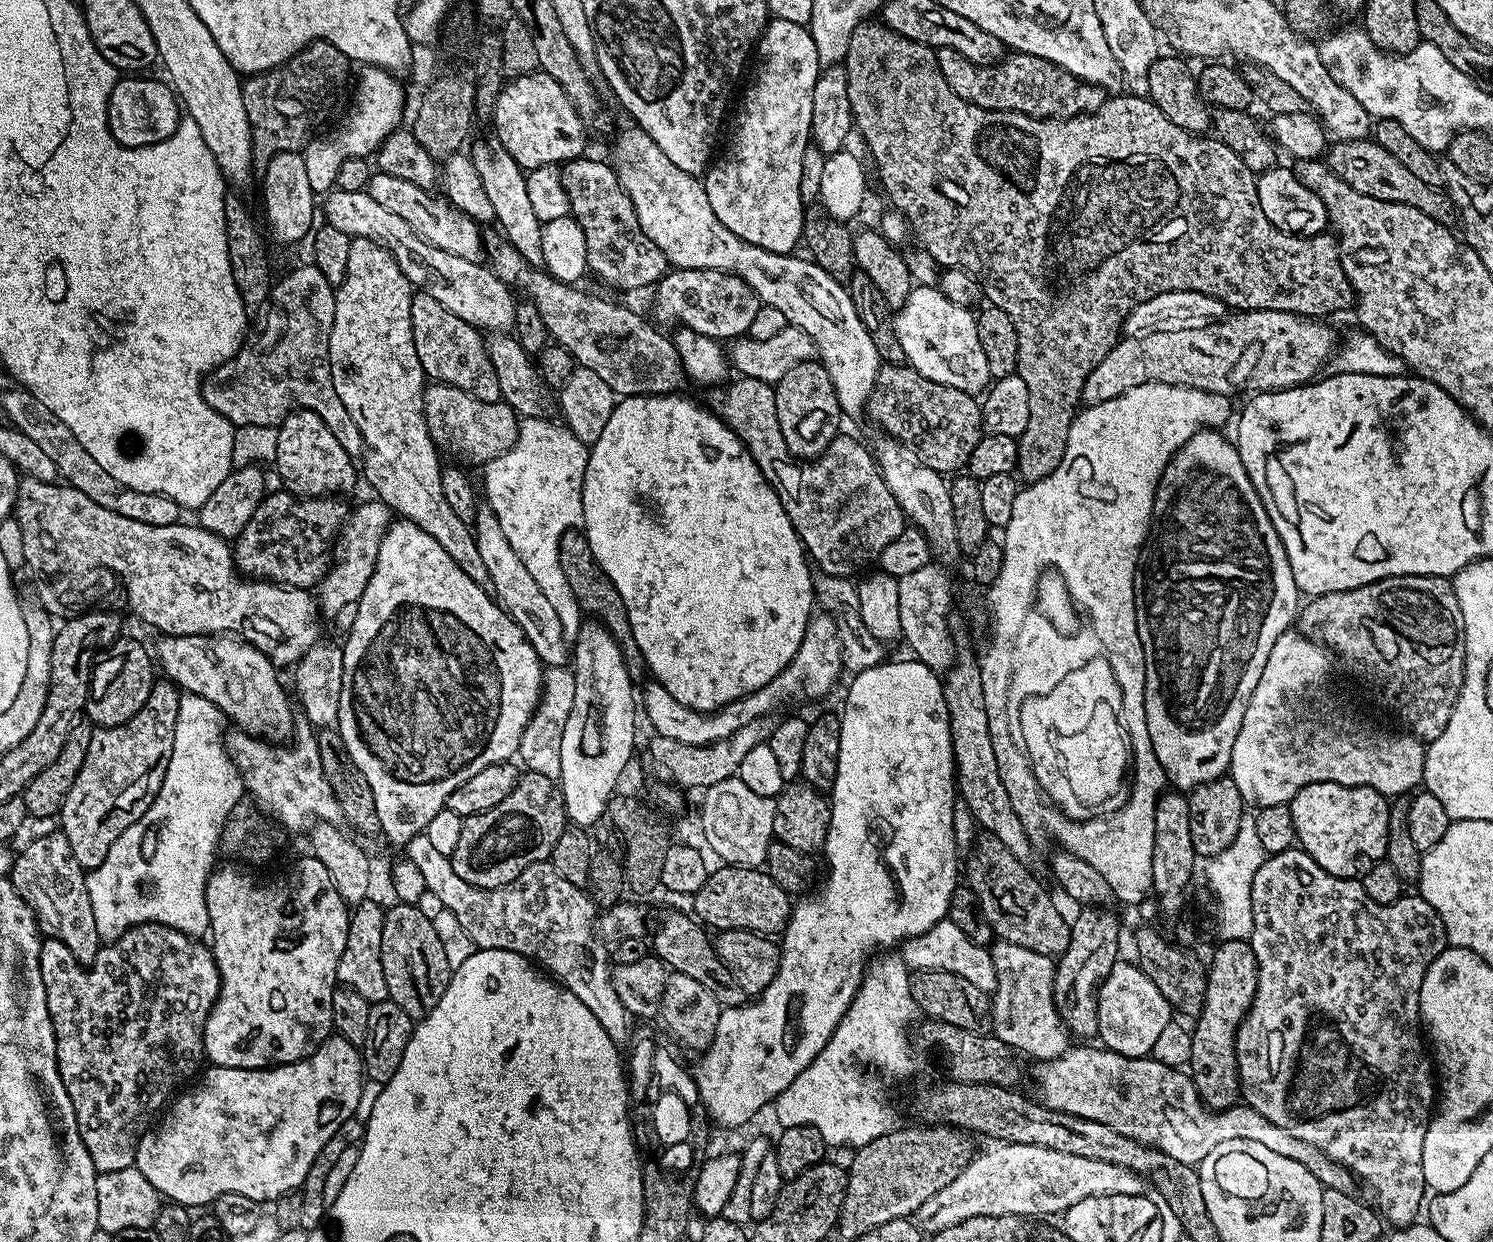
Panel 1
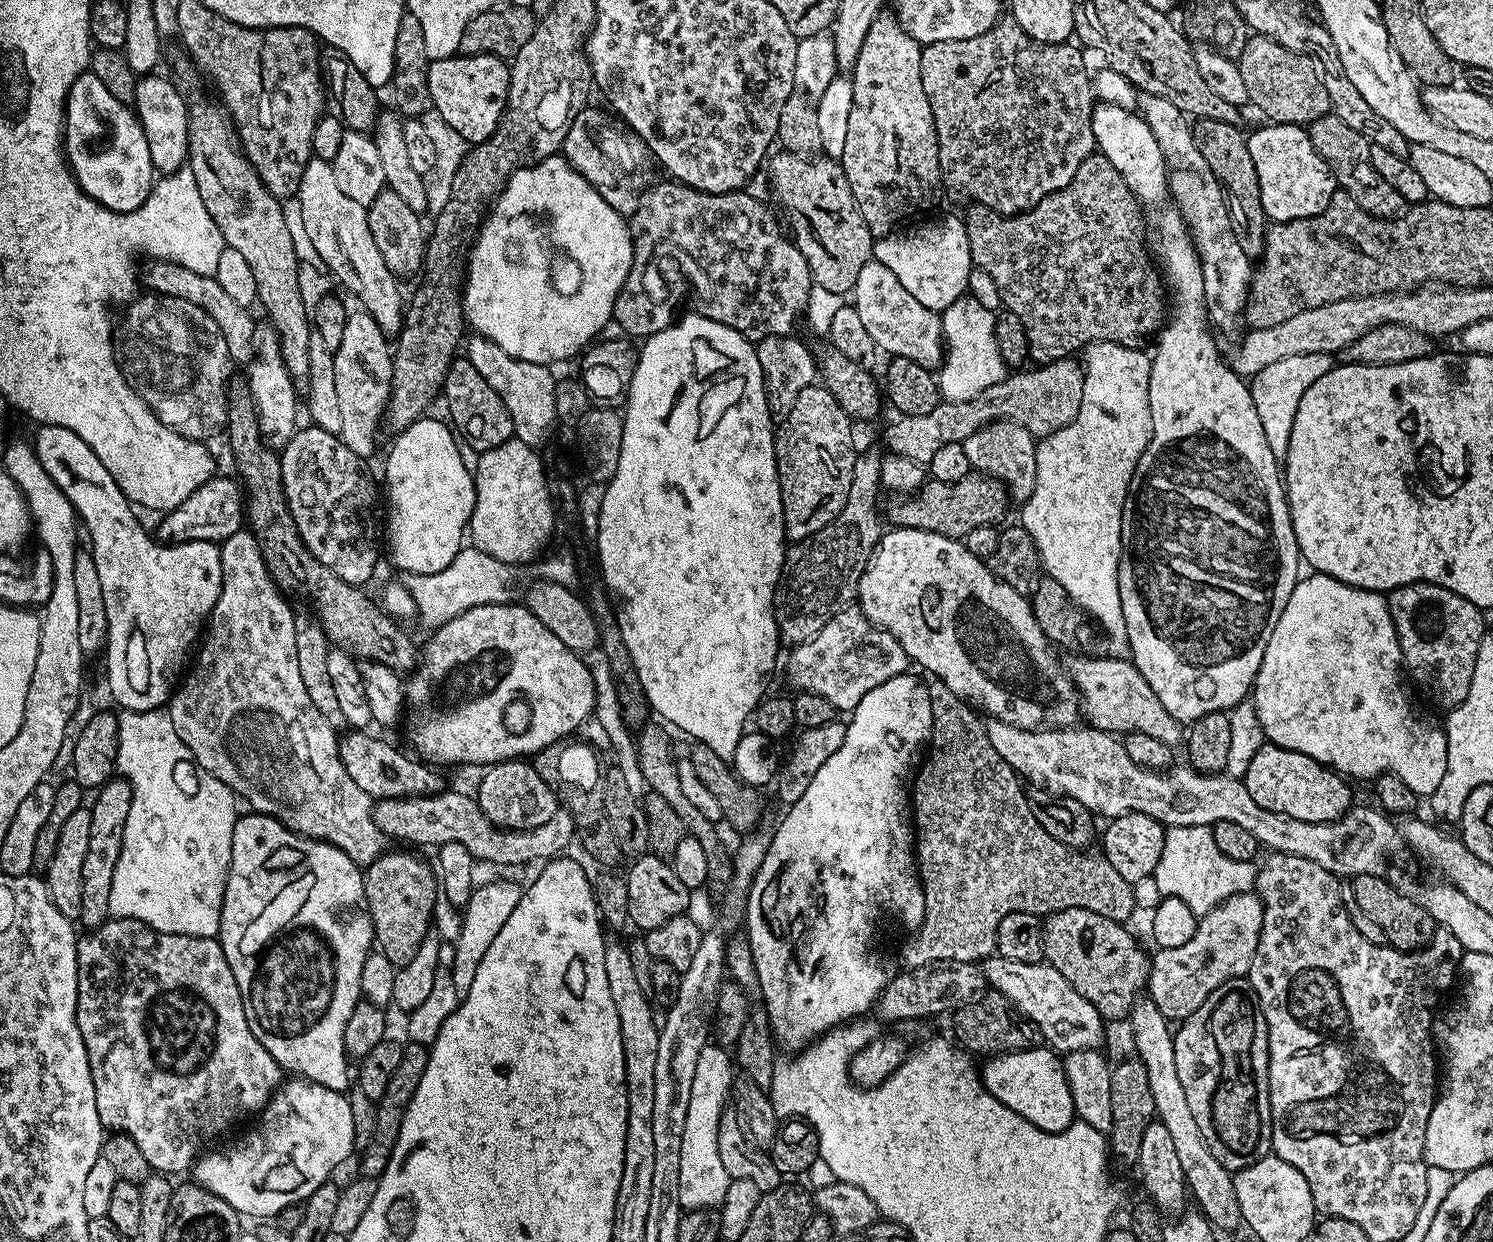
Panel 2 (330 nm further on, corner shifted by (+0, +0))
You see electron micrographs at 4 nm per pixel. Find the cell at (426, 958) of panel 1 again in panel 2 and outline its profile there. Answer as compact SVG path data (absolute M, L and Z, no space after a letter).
M384 851L375 862L367 865L364 872L364 893L366 894L366 902L372 919L372 935L375 947L397 969L404 968L406 962L413 960L414 954L418 954L418 946L422 946L422 942L430 930L431 924L428 923L431 922L432 911L436 908L436 896L438 900L438 877L433 865L429 861L427 864L422 857L415 856L412 853L415 851L392 851Z

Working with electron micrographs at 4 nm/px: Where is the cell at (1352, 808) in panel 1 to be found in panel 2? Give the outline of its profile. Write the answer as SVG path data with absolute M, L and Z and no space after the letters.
M1265 742L1250 761L1250 770L1242 777L1250 798L1262 806L1262 810L1274 810L1274 814L1286 814L1298 818L1298 822L1334 822L1353 807L1353 785L1338 772L1319 764L1306 754L1286 750L1277 744Z

